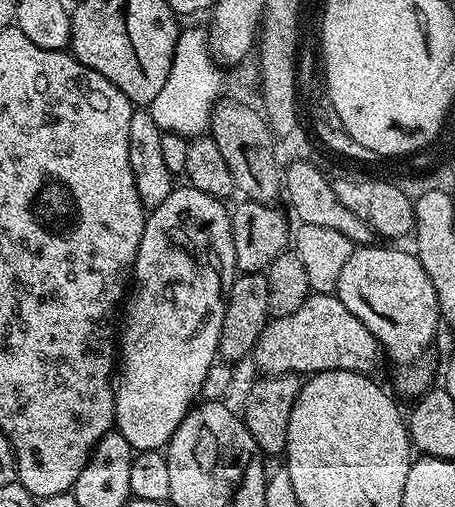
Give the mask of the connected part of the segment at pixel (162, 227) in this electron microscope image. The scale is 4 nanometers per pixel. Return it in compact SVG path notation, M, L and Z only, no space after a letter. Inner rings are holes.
M189 184L182 185L176 185L171 195L146 215L135 257L133 289L121 314L121 365L115 388L115 426L135 452L163 450L202 395L205 372L209 372L217 360L227 296L237 277L228 207L223 207L220 199Z

